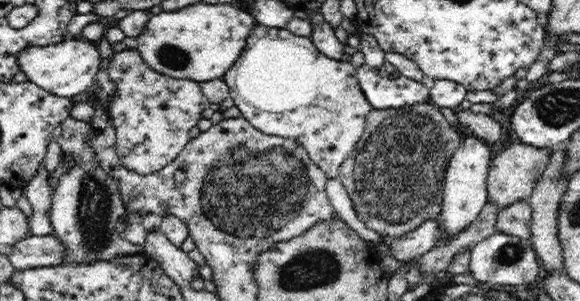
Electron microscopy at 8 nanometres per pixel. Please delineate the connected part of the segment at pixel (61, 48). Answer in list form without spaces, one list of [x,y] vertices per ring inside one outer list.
[[[76,39],[51,46],[31,47],[19,57],[20,70],[26,73],[28,81],[40,85],[40,88],[55,93],[56,96],[71,98],[76,94],[82,94],[94,83],[102,62],[97,47],[95,42]]]

